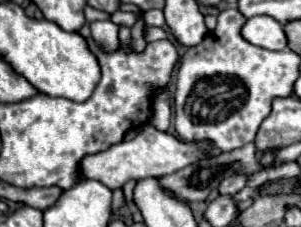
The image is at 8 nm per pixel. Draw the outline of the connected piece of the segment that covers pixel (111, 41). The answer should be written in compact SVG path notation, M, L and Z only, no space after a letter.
M91 22L91 38L105 52L119 50L119 26L113 22Z

